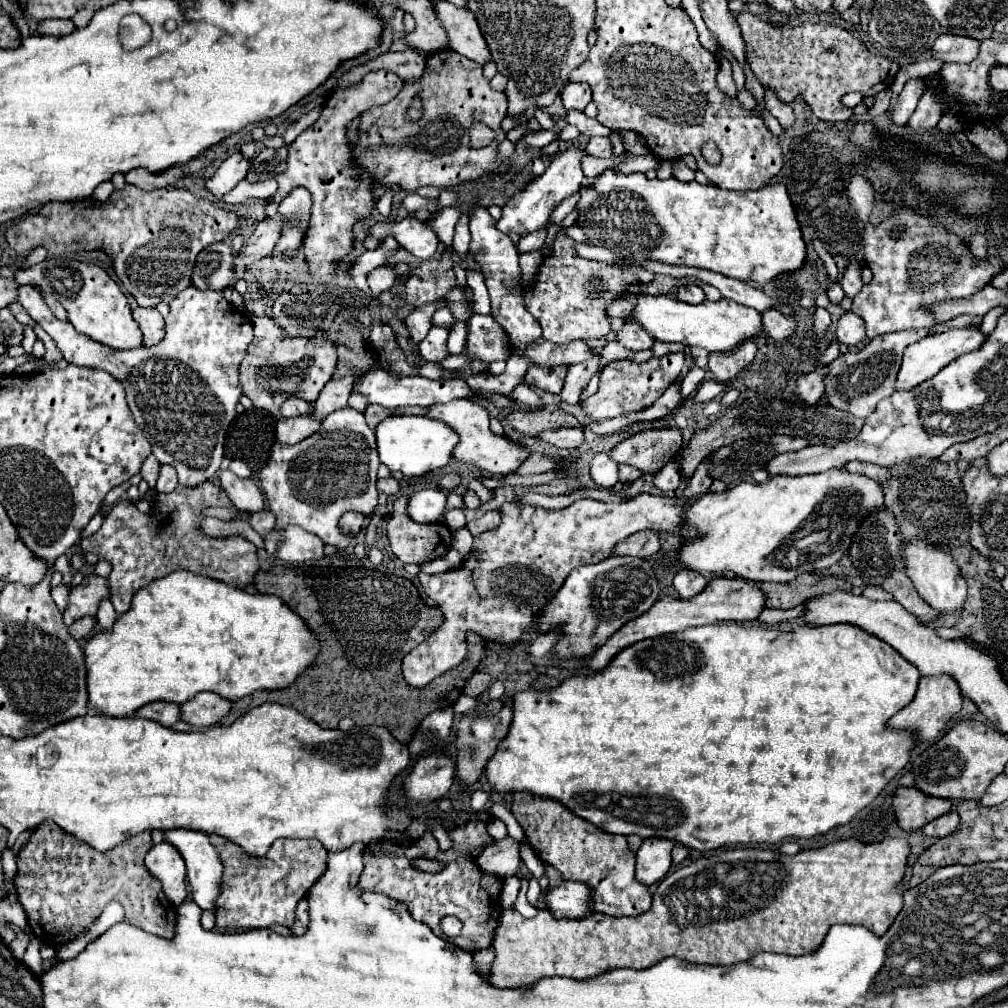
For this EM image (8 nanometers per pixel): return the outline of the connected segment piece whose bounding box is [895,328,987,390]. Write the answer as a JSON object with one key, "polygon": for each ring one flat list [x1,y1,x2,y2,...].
{"polygon":[[961,328,961,330,947,330,943,334,937,334,937,336,931,336,931,338,925,338,921,342,915,342,915,344,907,346,903,362,901,362,901,370,897,374,895,390,915,388,917,384,921,384,921,382,929,380,931,376,935,376,943,366,947,366,949,362,953,362,961,354,977,350,985,340,987,340,987,336,981,334,979,328]]}

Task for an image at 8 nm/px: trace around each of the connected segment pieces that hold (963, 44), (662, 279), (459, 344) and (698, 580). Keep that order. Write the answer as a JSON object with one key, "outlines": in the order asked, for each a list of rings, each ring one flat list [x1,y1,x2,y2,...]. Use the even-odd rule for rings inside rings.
{"outlines":[[[941,34,933,46,933,58,941,62,957,62,967,64,979,54,979,40,957,36,957,34]],[[655,276,655,282,651,284,643,284,643,292,647,290,647,294,667,294,673,286,677,286,677,280,671,276]],[[457,321,449,330,449,354,465,354,465,342,467,342,467,324]],[[683,570,683,572,679,572,675,576,673,586,675,586,675,590,679,592,681,598,693,598,701,590,705,590,707,580,699,572,695,572,695,570]]]}

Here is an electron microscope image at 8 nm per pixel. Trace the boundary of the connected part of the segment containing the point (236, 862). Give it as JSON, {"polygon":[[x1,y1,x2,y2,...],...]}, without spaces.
{"polygon":[[209,834,211,844,215,846,225,870,221,878,221,894,217,896,215,906,215,924,219,930,253,930,253,928,269,928,271,924,291,926,295,920,295,908,301,898,305,898,307,890,321,878,327,866,327,850,317,840,289,840,279,838,267,856,255,858,247,856,239,846,229,842,227,838,221,838,217,834]]}

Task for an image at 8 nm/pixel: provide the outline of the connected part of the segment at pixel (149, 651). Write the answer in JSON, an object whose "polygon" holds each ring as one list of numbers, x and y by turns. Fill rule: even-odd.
{"polygon":[[173,572,141,588,133,598,131,610,117,618,111,632,99,632,87,640,89,708,105,716,121,718,157,700,183,704,203,690,227,700,239,700,255,690,283,690,313,666,319,650,319,638,277,596,247,594,245,590,193,572]]}

